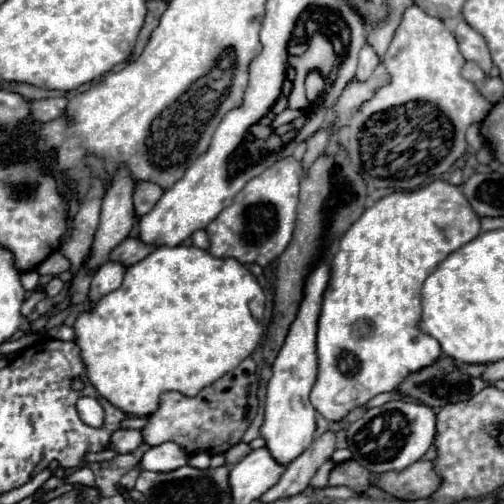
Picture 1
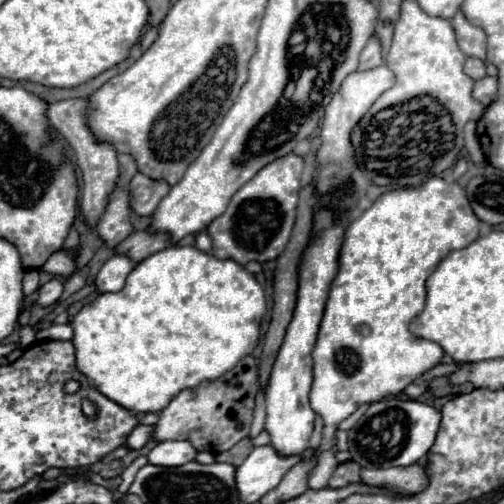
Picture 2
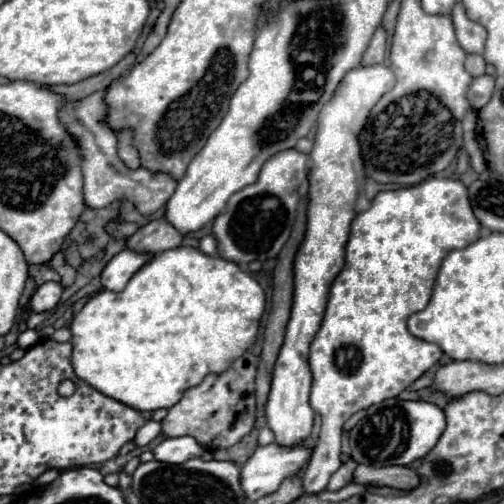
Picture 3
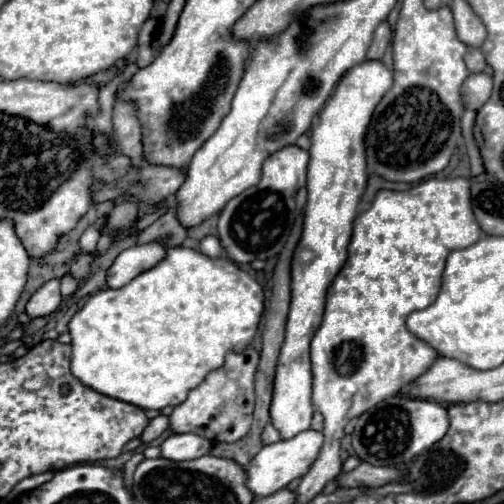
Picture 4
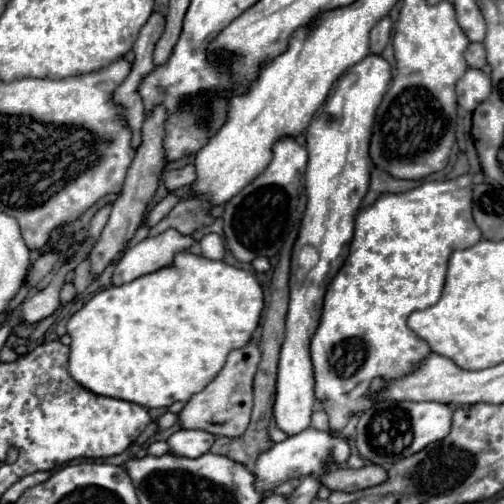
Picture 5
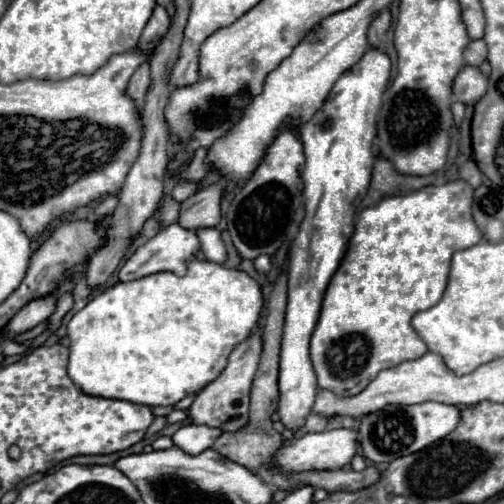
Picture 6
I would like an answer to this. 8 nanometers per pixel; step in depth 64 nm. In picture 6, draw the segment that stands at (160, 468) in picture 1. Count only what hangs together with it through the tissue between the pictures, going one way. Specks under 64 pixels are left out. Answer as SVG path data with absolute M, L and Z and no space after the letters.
M186 424L186 426L182 426L182 428L172 436L172 442L174 442L174 446L178 446L180 450L184 450L186 454L196 456L196 454L208 450L220 434L222 434L222 432L220 432L218 428Z

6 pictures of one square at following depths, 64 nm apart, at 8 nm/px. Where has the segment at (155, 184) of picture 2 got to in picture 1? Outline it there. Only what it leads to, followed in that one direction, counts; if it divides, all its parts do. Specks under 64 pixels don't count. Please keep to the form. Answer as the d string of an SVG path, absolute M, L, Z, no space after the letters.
M150 182L136 184L136 190L134 190L134 208L136 208L136 214L138 216L148 214L154 208L154 204L160 200L162 194L164 194L164 190L158 184L150 184Z

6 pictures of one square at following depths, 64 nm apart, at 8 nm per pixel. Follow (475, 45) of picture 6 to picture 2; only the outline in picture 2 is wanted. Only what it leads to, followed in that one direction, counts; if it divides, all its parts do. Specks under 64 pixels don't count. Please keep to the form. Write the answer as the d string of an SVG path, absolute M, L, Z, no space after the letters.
M468 58L466 64L464 64L464 72L472 78L472 80L480 80L486 76L486 66L482 60L476 60L476 58Z

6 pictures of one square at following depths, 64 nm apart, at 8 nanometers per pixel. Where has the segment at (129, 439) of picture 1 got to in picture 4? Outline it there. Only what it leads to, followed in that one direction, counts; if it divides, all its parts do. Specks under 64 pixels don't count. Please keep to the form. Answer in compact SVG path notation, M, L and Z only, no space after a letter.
M156 416L154 420L148 422L148 426L144 428L144 432L140 434L140 440L142 440L144 444L150 444L150 442L156 440L166 428L168 428L168 418L166 418L166 416Z

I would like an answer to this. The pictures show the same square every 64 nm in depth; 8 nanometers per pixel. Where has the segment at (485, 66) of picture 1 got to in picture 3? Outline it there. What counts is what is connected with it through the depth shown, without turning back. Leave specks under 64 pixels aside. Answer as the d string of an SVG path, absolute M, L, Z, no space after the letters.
M456 4L452 12L452 22L456 28L456 38L458 44L468 52L468 54L482 54L484 52L484 42L486 42L486 30L484 26L472 22L462 4Z

